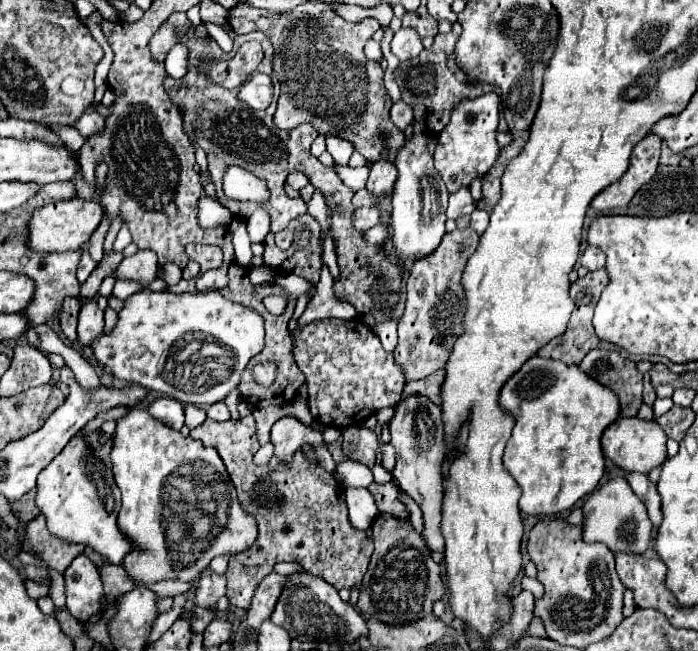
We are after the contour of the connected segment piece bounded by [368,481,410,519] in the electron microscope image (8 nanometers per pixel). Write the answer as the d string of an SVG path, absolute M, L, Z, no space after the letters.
M394 481L384 483L384 485L372 483L368 487L368 491L374 495L376 505L382 513L390 513L390 515L394 515L394 519L408 519L410 517L406 503L402 503L398 499L398 487L396 487Z

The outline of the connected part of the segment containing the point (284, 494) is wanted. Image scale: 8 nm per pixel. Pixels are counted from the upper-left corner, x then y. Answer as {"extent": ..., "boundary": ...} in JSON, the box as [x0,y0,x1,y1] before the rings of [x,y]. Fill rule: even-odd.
{"extent":[190,414,374,609],"boundary":[[[252,414],[242,417],[240,421],[230,419],[224,423],[206,419],[202,425],[190,429],[190,437],[218,449],[230,479],[238,489],[242,509],[258,523],[258,539],[254,545],[230,557],[226,571],[226,597],[230,605],[246,609],[252,601],[256,585],[278,561],[298,561],[306,567],[306,571],[326,579],[336,589],[360,587],[374,543],[368,531],[358,531],[350,525],[344,489],[336,483],[332,473],[324,471],[320,465],[308,463],[300,451],[296,451],[290,465],[278,465],[274,471],[268,467],[256,467],[252,457],[260,445]]]}

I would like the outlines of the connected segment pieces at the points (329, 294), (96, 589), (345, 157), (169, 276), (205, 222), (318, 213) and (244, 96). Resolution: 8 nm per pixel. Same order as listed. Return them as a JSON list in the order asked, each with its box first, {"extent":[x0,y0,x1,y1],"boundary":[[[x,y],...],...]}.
[{"extent":[298,265,358,327],"boundary":[[[324,265],[320,281],[316,285],[316,295],[312,297],[306,311],[298,319],[298,325],[306,327],[308,323],[312,323],[316,319],[328,317],[328,313],[330,313],[330,317],[342,317],[342,319],[354,319],[358,315],[350,303],[334,299],[334,279],[332,279],[328,267]]]},{"extent":[64,553,102,621],"boundary":[[[82,553],[78,555],[72,565],[64,571],[66,579],[66,607],[68,611],[86,621],[90,615],[100,611],[100,597],[102,597],[102,583],[96,565]]]},{"extent":[326,137,354,165],"boundary":[[[326,137],[326,149],[338,165],[348,165],[350,155],[354,153],[354,145],[350,141],[342,141],[342,137]]]},{"extent":[158,263,182,285],"boundary":[[[166,263],[166,265],[160,267],[158,277],[162,277],[168,285],[176,285],[182,279],[182,271],[180,271],[180,267],[176,263]]]},{"extent":[198,193,232,231],"boundary":[[[204,193],[198,203],[198,225],[202,231],[210,231],[216,227],[228,227],[232,221],[232,213],[220,201],[212,199]]]},{"extent":[308,189,328,233],"boundary":[[[318,189],[314,191],[312,199],[308,201],[308,213],[318,219],[320,227],[322,227],[322,233],[324,233],[328,229],[328,217],[326,217],[326,203],[324,203],[322,191],[318,191]]]},{"extent":[238,81,272,109],"boundary":[[[246,81],[238,99],[252,109],[260,109],[260,105],[264,105],[264,93],[272,93],[272,81]]]}]

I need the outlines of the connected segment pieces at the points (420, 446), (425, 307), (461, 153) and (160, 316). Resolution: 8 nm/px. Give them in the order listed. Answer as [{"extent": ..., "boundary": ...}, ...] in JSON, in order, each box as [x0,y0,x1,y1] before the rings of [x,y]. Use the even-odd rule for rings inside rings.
[{"extent":[390,395,446,551],"boundary":[[[420,395],[404,397],[394,407],[394,419],[390,421],[390,445],[396,451],[396,467],[394,479],[398,481],[400,489],[406,491],[424,513],[424,537],[428,547],[434,551],[444,551],[444,539],[440,531],[440,507],[442,507],[442,473],[440,473],[440,459],[446,453],[444,443],[444,423],[440,405],[430,403],[430,399],[420,399]]]},{"extent":[394,229,478,381],"boundary":[[[456,229],[442,237],[440,247],[426,259],[412,265],[406,285],[406,311],[398,323],[398,345],[394,359],[404,367],[406,381],[422,379],[436,369],[444,369],[452,345],[464,327],[466,293],[460,283],[468,257],[478,247],[478,235],[468,229]]]},{"extent":[434,93,500,193],"boundary":[[[484,93],[476,99],[462,99],[450,113],[450,123],[438,135],[434,151],[434,165],[442,175],[448,193],[456,193],[460,187],[468,187],[476,177],[484,177],[500,155],[496,141],[496,129],[500,121],[500,99],[496,93]]]},{"extent":[92,291,264,405],"boundary":[[[138,291],[124,301],[118,313],[118,325],[110,335],[92,343],[94,355],[108,365],[114,377],[138,383],[168,395],[182,405],[214,405],[238,387],[248,361],[264,347],[262,317],[238,303],[224,299],[220,293],[176,295]],[[184,337],[200,339],[198,351],[184,357]]]}]

